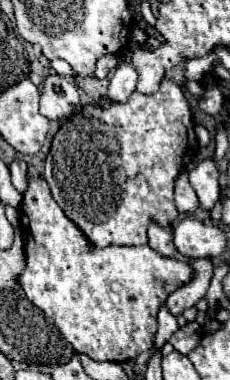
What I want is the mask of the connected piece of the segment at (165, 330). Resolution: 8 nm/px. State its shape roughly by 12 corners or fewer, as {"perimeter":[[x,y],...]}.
{"perimeter":[[167,308],[159,310],[159,330],[153,348],[163,348],[179,328]]}

